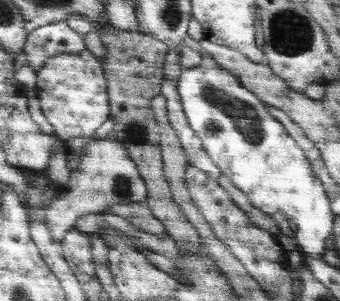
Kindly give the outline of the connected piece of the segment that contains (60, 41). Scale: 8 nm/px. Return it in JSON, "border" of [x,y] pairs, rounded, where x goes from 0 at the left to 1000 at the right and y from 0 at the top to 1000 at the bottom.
{"border":[[[182,66],[88,113],[71,166],[115,239],[159,186],[256,169],[259,146],[229,100]]]}

